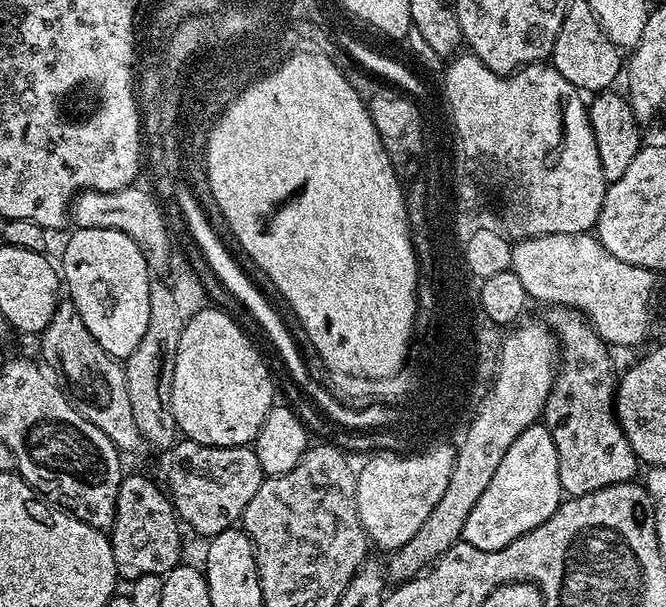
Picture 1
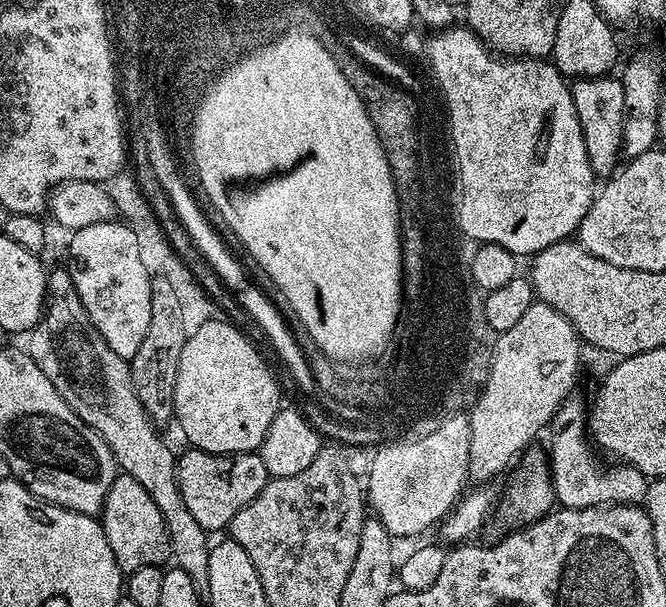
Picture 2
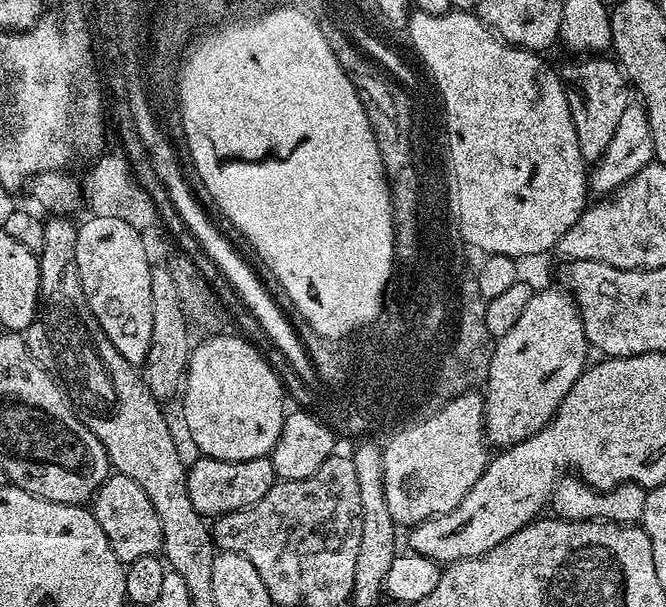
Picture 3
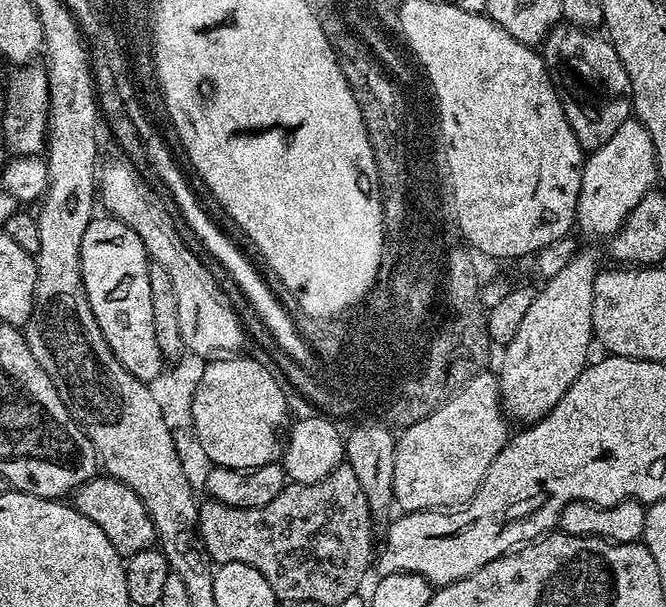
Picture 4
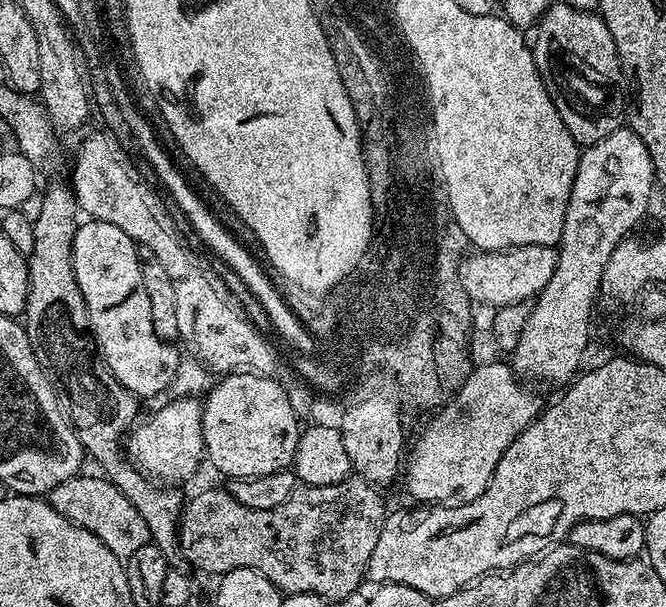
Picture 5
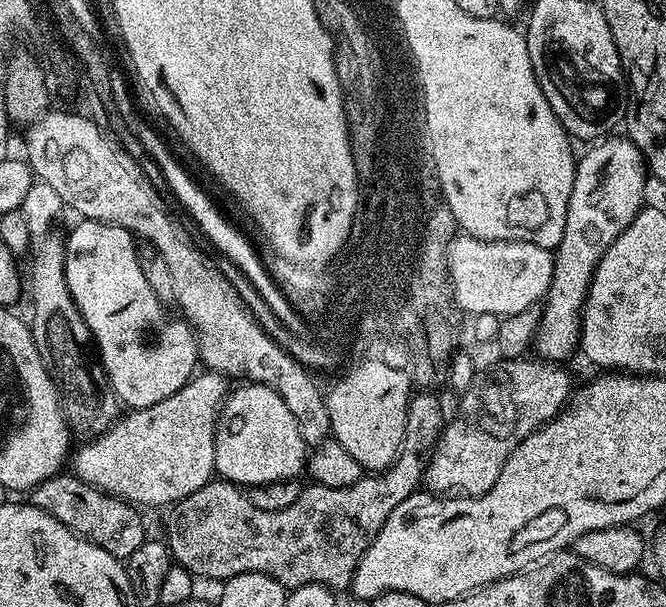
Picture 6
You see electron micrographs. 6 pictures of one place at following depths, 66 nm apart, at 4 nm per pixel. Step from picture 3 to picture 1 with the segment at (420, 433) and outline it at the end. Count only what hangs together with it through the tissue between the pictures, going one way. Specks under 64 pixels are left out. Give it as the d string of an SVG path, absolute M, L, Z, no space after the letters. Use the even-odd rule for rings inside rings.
M436 444L421 456L412 455L372 454L364 465L359 465L358 518L375 547L377 544L380 548L395 550L410 542L450 486L450 474L456 461L453 445Z

